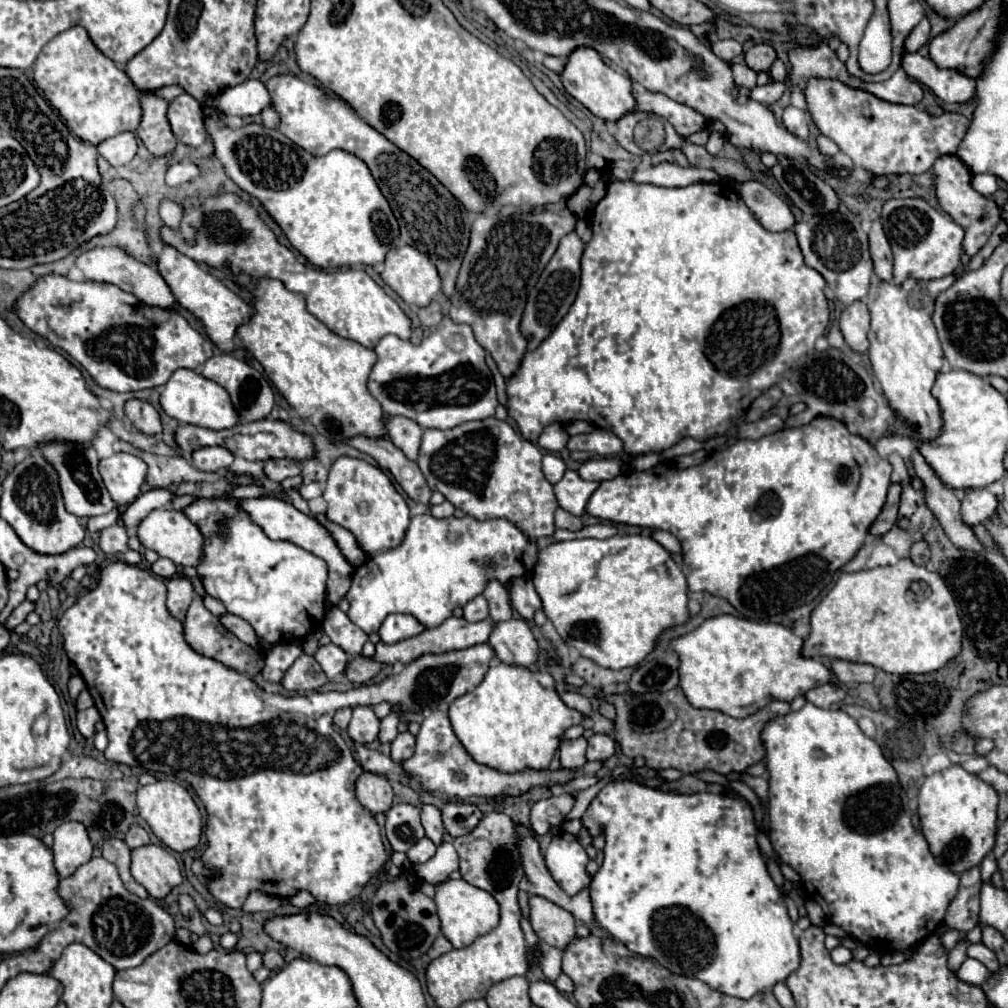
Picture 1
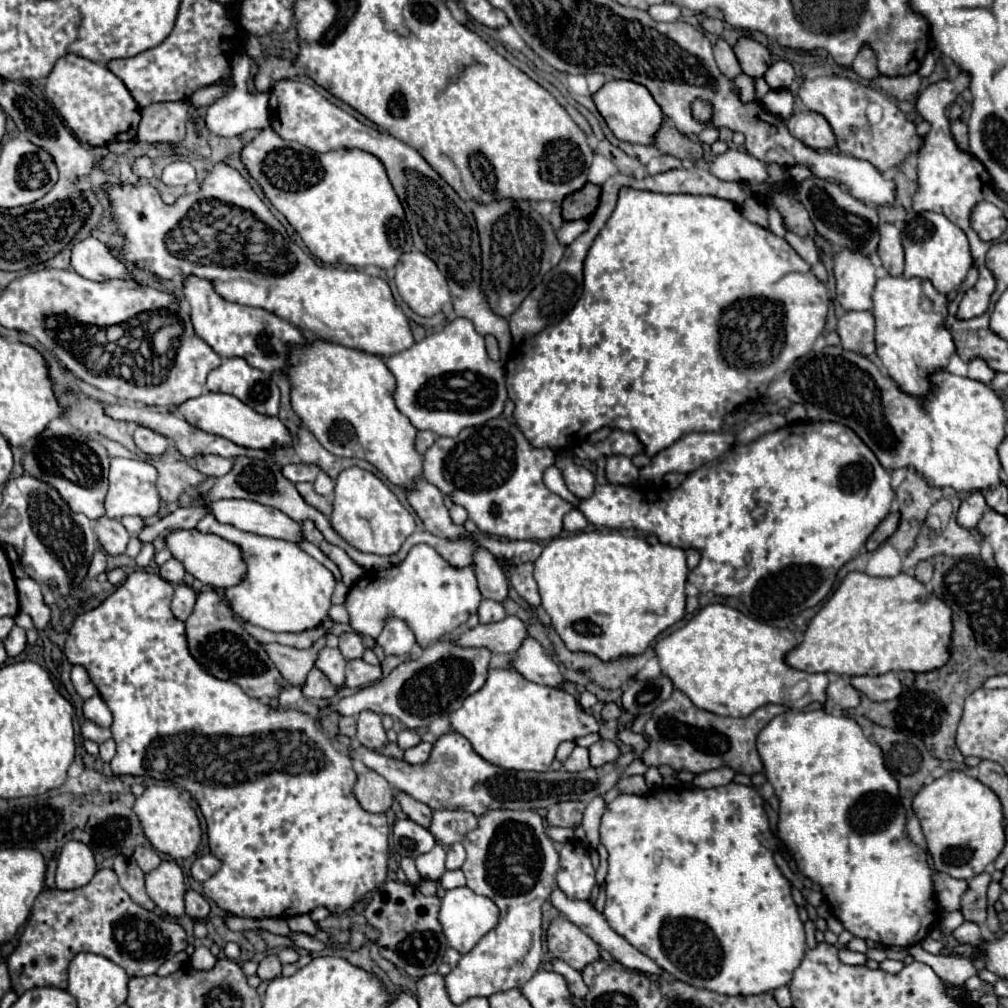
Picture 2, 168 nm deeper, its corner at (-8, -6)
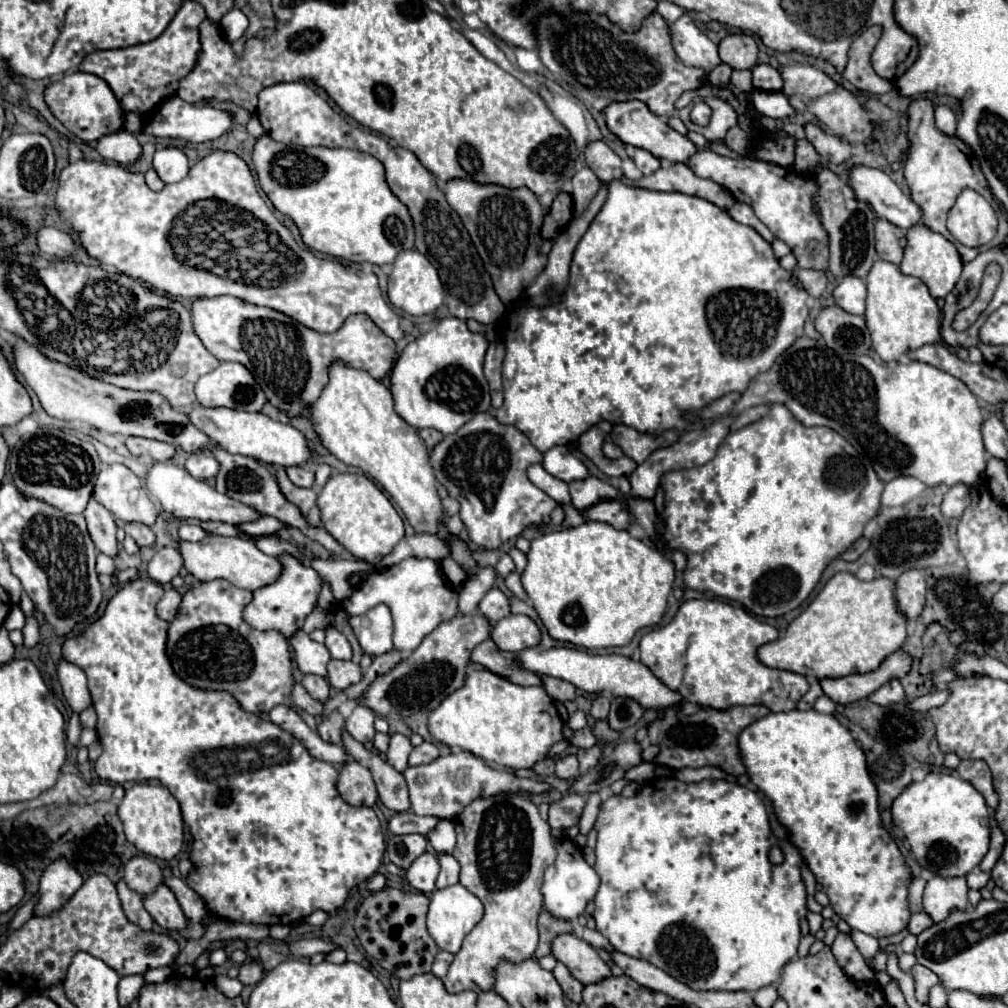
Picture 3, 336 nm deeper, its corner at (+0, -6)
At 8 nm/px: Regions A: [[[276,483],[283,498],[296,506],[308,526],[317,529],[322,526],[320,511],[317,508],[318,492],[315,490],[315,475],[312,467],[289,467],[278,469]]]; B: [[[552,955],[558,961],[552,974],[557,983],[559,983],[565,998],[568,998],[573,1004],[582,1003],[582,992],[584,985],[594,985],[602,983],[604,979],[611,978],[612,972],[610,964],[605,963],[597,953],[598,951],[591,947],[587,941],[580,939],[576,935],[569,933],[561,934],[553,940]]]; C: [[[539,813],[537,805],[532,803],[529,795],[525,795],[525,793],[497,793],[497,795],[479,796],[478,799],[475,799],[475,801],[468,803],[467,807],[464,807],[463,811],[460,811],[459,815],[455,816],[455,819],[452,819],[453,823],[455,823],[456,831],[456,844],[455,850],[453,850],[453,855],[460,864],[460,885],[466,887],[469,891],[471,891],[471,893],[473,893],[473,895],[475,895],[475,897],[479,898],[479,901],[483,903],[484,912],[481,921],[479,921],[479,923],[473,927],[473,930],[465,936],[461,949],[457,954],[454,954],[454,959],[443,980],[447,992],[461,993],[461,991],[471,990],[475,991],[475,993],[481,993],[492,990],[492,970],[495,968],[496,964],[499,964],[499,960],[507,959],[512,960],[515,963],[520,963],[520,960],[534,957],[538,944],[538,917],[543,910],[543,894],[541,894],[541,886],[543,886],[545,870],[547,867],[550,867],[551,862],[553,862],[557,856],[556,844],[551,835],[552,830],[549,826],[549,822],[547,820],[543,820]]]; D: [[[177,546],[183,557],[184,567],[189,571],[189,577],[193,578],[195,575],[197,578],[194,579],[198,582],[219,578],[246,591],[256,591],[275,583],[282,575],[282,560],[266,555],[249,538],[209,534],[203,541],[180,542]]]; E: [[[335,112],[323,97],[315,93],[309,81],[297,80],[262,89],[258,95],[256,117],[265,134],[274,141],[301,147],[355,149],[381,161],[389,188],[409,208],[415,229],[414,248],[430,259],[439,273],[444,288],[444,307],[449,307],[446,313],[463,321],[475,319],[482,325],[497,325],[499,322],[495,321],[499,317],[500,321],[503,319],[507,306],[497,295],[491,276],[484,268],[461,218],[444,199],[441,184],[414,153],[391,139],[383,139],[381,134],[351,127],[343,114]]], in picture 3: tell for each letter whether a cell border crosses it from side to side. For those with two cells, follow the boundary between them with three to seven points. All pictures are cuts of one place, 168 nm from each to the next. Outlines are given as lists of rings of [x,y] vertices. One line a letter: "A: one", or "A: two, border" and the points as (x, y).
A: two, border (285, 469), (287, 477), (296, 486), (312, 487)
B: two, border (558, 962), (561, 962), (583, 985)
C: one
D: one
E: one

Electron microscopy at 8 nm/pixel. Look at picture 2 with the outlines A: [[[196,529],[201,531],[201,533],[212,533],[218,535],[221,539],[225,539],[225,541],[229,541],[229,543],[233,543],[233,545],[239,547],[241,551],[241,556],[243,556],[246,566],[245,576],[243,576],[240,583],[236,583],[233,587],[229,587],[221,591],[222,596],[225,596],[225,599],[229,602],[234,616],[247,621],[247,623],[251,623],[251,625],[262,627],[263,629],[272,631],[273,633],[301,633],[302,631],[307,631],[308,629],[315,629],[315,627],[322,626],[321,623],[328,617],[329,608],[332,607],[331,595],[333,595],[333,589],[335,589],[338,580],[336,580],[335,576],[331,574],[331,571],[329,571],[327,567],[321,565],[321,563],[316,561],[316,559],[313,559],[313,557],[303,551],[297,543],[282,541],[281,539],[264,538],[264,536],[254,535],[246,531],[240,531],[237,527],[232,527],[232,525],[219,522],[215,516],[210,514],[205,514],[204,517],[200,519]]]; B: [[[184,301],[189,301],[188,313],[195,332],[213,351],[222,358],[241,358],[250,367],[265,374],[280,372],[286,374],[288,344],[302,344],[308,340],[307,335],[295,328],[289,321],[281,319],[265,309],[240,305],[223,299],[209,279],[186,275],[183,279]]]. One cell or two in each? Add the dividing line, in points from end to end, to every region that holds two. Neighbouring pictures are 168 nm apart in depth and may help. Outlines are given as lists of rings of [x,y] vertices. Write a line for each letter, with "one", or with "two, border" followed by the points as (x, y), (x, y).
A: one
B: one

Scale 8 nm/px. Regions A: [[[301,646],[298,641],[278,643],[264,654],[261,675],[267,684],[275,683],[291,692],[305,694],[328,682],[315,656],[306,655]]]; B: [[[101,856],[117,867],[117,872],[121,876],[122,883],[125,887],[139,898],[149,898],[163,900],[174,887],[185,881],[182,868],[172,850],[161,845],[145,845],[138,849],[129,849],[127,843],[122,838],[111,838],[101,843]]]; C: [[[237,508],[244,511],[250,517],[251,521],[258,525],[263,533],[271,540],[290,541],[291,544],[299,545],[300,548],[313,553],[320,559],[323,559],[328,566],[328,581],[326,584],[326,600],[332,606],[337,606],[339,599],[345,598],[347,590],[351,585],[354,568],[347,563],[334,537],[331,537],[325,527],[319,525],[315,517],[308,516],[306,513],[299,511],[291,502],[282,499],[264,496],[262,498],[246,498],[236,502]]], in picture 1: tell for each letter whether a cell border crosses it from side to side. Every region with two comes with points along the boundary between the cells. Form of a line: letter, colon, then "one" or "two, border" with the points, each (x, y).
A: two, border (303, 653), (288, 667), (279, 685)
B: two, border (131, 850), (130, 874), (150, 895)
C: one

